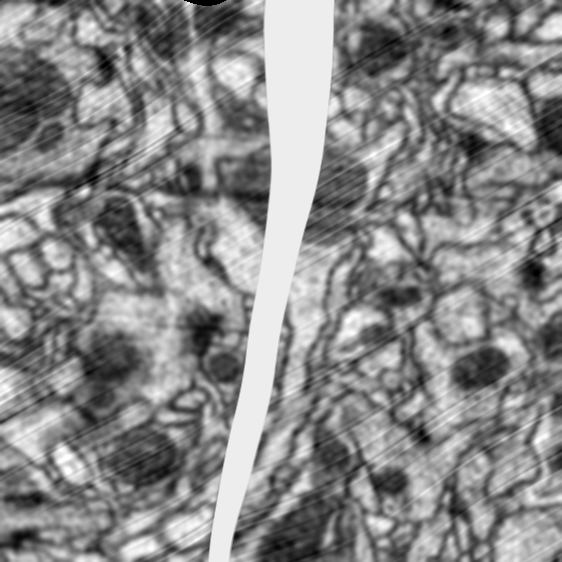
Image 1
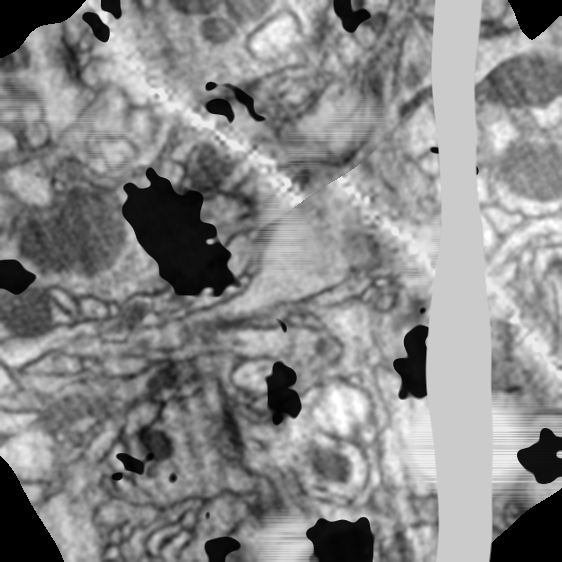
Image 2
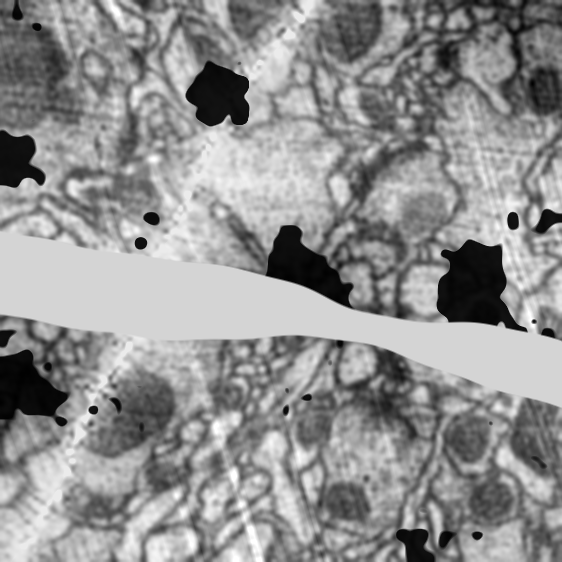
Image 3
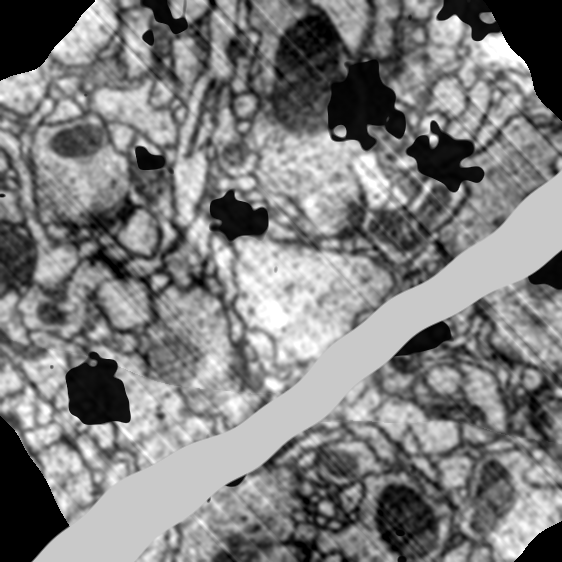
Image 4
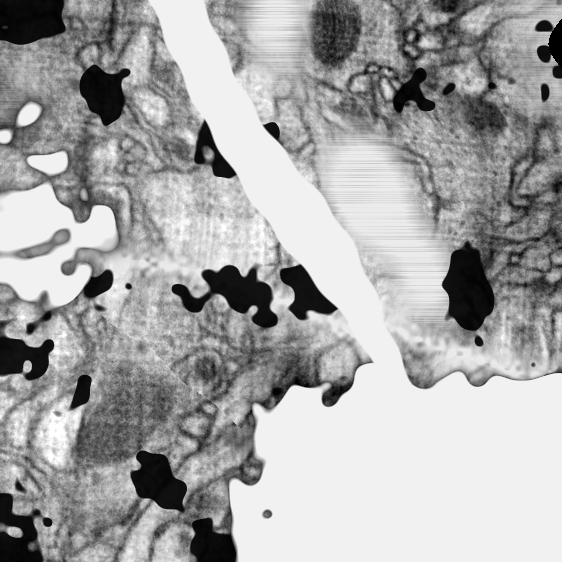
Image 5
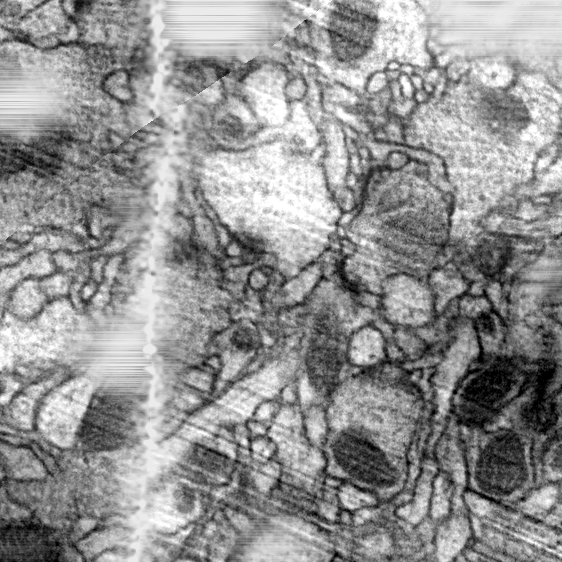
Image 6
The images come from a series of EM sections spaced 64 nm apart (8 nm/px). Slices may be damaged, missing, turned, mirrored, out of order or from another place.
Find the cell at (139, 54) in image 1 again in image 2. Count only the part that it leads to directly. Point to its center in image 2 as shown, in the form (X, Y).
(348, 52)

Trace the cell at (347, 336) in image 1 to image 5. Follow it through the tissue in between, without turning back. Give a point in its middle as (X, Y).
(247, 394)

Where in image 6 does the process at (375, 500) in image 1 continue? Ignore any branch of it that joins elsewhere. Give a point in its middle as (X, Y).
(315, 422)

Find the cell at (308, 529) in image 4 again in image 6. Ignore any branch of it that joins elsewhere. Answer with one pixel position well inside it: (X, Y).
(433, 75)

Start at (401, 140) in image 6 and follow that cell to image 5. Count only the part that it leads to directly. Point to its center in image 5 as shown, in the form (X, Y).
(382, 128)

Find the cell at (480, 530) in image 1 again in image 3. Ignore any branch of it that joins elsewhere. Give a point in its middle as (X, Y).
(494, 497)

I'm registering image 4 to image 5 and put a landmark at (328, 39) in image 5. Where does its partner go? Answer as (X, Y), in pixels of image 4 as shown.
(405, 510)

